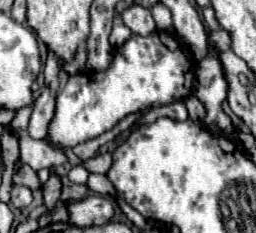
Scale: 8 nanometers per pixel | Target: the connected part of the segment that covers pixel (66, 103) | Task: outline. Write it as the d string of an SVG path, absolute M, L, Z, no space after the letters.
M162 30L150 36L134 34L126 44L116 48L108 70L92 76L74 74L68 78L64 90L56 96L56 112L48 124L46 142L54 148L74 148L80 142L104 134L130 112L186 100L192 94L192 86L194 62L172 34Z

